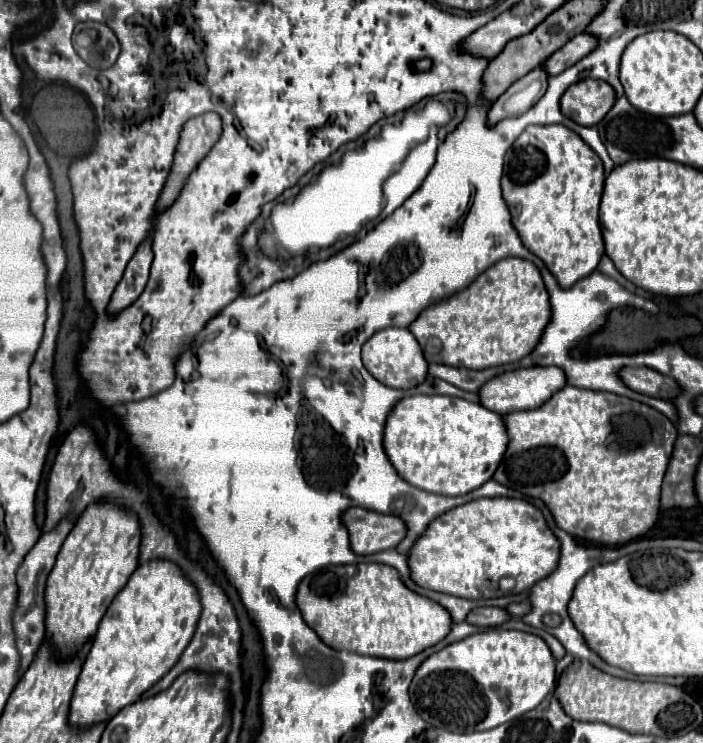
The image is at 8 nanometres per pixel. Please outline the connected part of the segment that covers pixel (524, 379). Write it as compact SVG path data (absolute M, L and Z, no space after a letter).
M558 366L520 368L520 370L504 372L504 374L492 378L490 382L486 382L486 386L480 388L480 402L488 410L494 410L494 412L506 416L506 414L518 412L518 410L540 408L542 402L548 402L552 398L552 394L556 394L558 390L562 390L566 384L568 384L566 382L566 374Z

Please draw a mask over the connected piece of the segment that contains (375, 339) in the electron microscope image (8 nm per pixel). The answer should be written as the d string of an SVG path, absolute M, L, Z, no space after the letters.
M384 328L376 332L368 342L362 346L362 362L368 372L374 374L374 378L390 388L410 390L422 384L428 376L428 362L424 358L424 352L420 350L420 344L410 334L408 328Z

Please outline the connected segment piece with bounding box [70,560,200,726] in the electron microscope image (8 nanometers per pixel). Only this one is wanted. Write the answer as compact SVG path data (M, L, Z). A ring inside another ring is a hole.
M150 560L138 566L108 606L94 634L70 704L72 724L108 720L120 708L136 702L180 658L192 630L196 630L196 618L200 618L200 594L178 564Z

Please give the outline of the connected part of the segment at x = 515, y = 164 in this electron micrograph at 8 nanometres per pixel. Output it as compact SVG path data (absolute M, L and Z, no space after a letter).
M562 124L528 126L506 154L502 192L524 246L540 256L558 284L568 288L590 276L604 256L598 206L604 166L582 138Z

